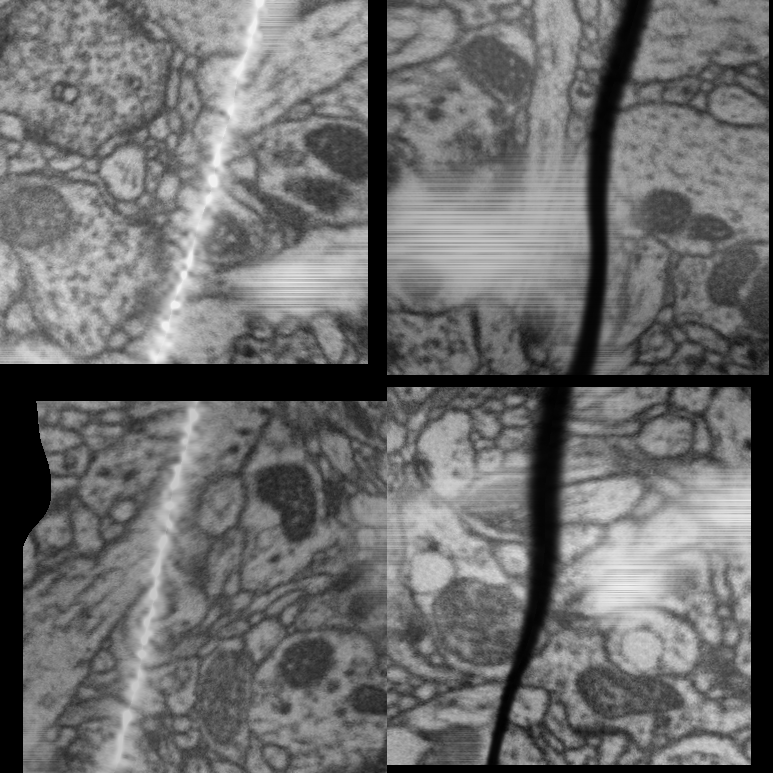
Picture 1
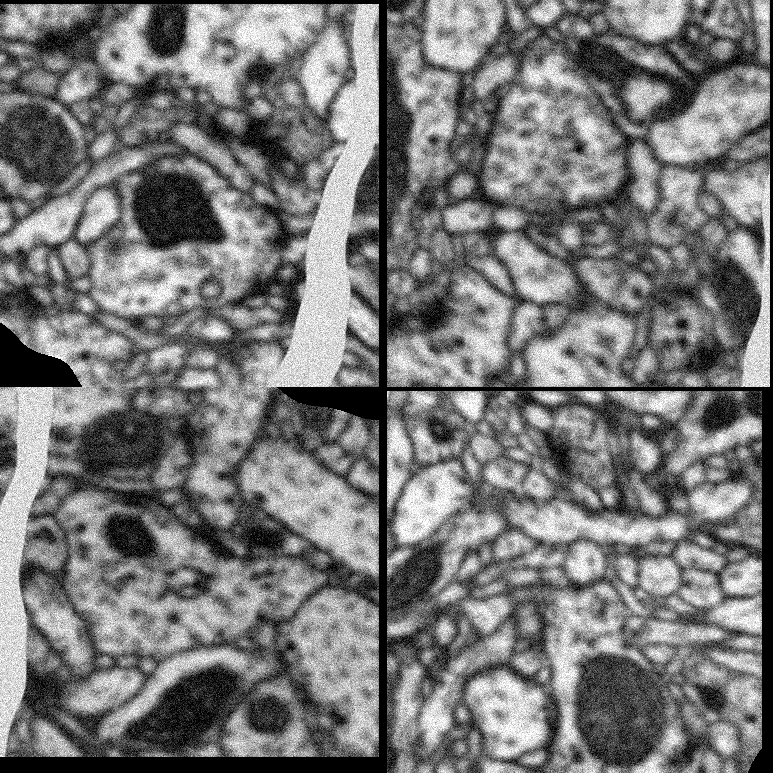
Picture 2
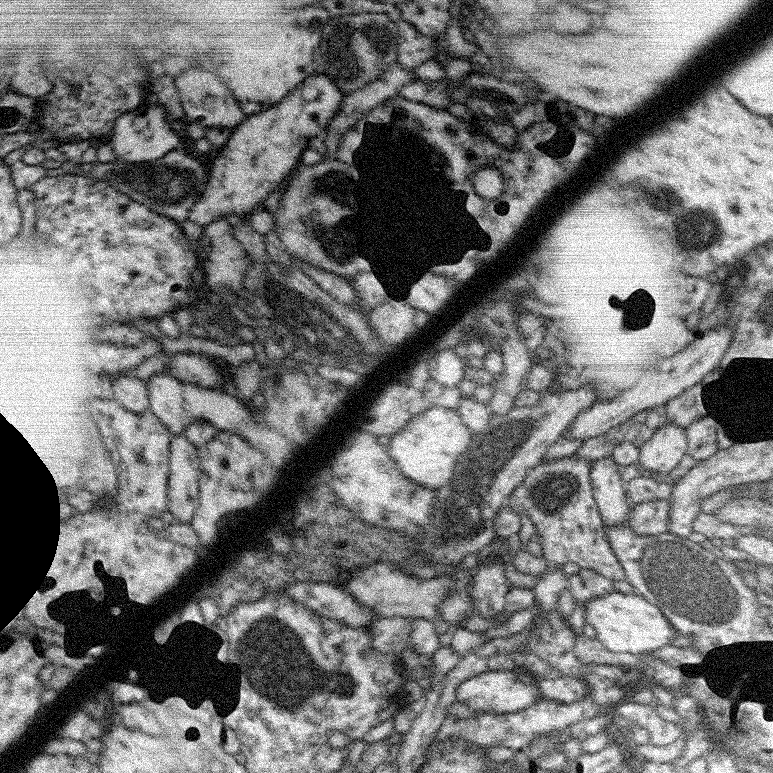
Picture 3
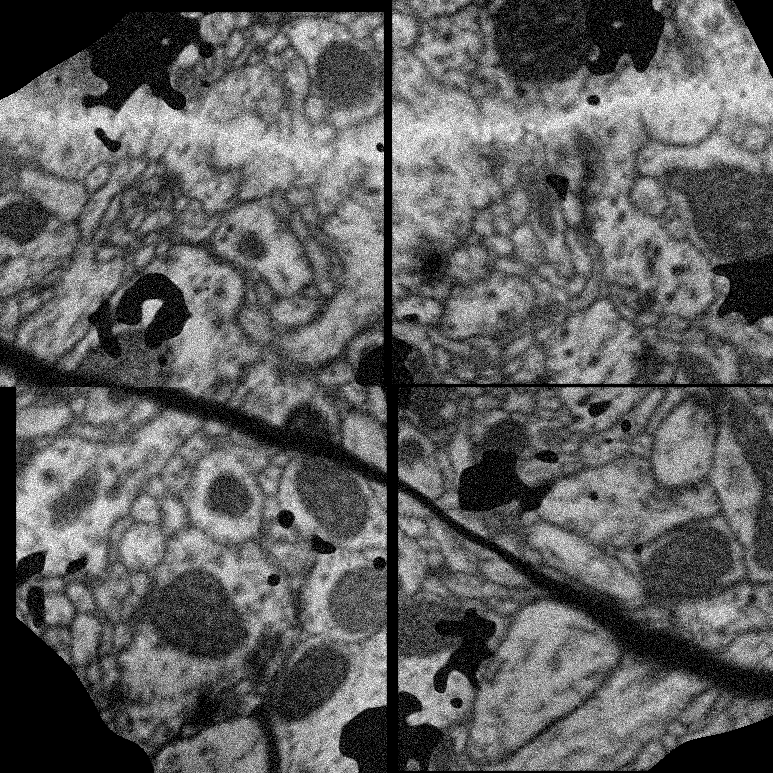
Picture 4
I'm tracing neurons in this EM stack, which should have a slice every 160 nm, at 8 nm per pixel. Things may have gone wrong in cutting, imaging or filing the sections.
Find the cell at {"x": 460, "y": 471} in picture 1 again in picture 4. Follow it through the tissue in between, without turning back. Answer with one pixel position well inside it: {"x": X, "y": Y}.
{"x": 248, "y": 233}

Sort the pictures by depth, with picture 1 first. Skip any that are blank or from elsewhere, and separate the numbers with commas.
1, 3, 2, 4

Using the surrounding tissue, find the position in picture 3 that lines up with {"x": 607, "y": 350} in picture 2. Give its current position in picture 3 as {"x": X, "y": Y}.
{"x": 256, "y": 445}

